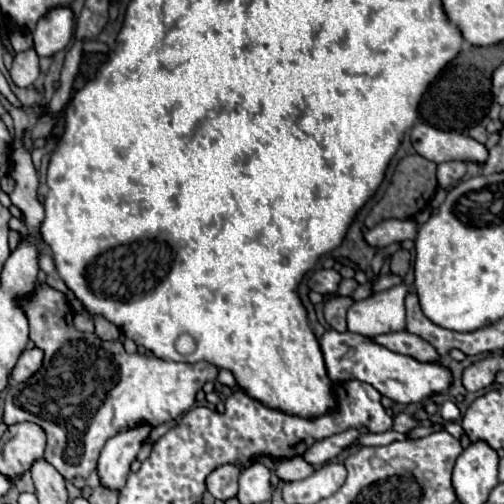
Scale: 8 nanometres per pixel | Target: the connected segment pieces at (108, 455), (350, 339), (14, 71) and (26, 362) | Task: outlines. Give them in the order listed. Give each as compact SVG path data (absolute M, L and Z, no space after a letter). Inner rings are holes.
M133 428L133 432L121 432L121 436L113 436L113 440L105 444L97 464L101 486L109 490L121 490L125 486L129 466L149 432L151 428Z
M327 330L321 338L321 352L327 368L327 376L331 380L361 380L371 384L381 396L391 398L399 404L415 404L423 398L443 392L451 382L451 372L441 364L423 364L413 360L411 356L403 356L391 352L389 348L377 344L369 336L353 334L353 332L335 332Z
M35 48L15 54L13 66L9 72L17 86L31 86L39 76L39 56L37 56Z
M25 348L11 370L13 380L25 382L29 376L33 376L33 372L37 372L37 368L41 366L41 360L43 360L43 352L39 348Z

